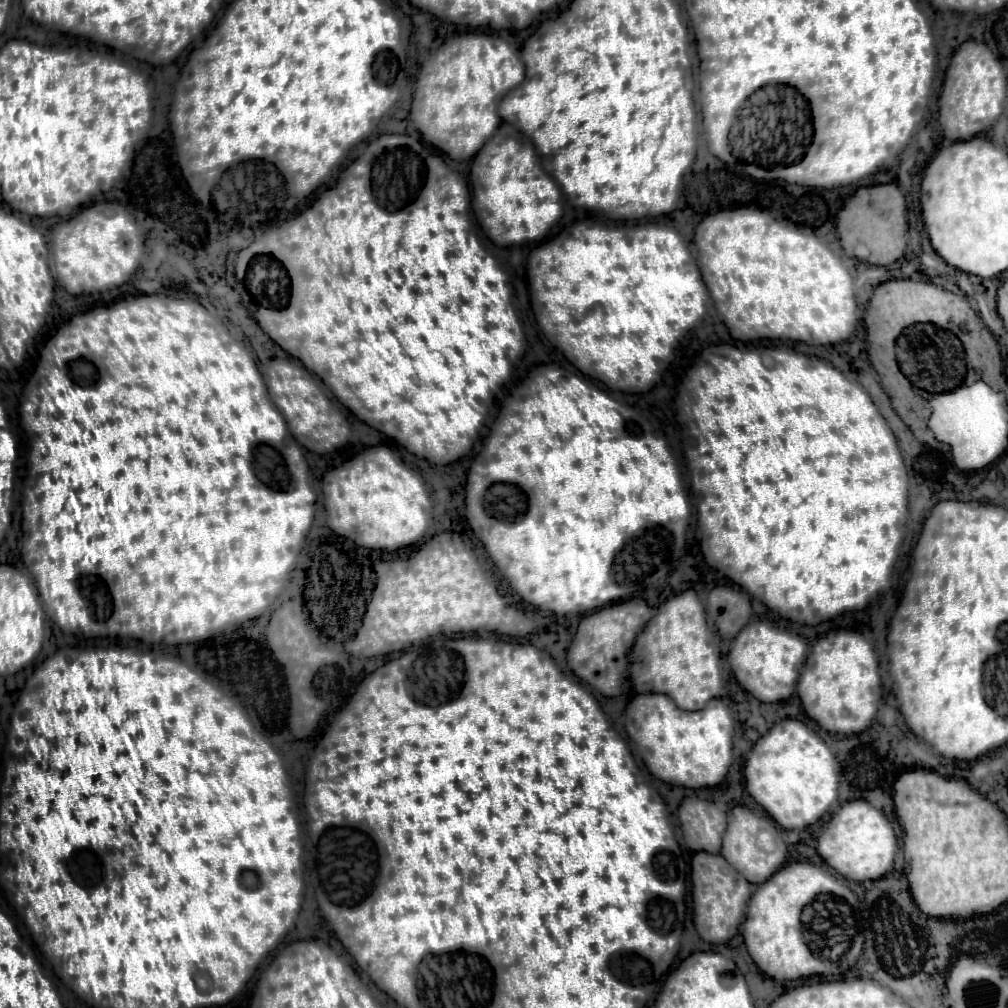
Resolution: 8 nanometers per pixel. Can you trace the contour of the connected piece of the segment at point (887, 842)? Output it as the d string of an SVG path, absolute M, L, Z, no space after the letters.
M846 801L840 811L830 819L824 833L818 837L818 853L824 861L836 869L842 877L852 881L874 881L892 871L896 853L896 835L884 817L884 813L872 807L868 801Z

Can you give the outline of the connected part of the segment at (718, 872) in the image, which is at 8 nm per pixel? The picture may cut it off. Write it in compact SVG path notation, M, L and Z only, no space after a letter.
M700 851L692 857L692 899L694 927L698 935L708 943L726 943L738 931L738 923L750 899L750 883L722 855Z

